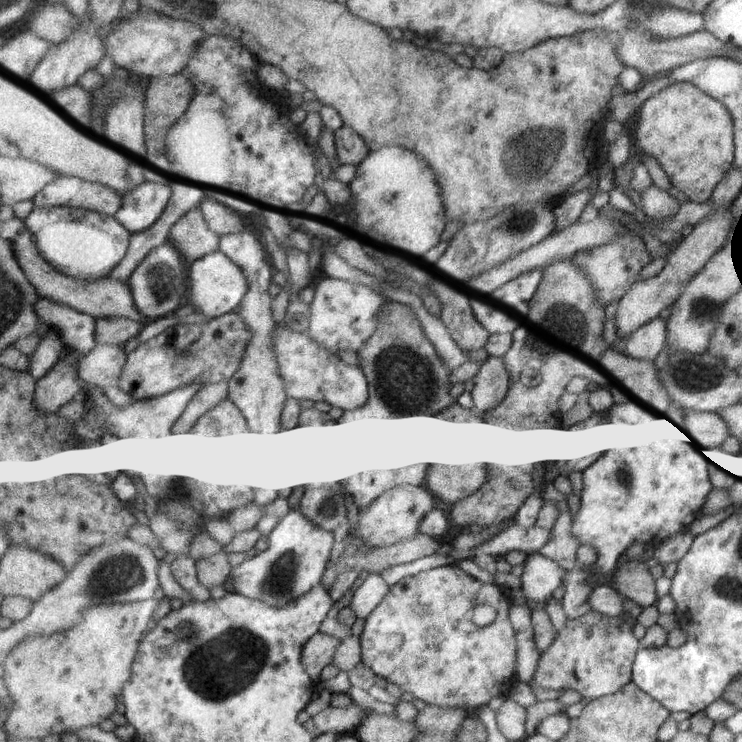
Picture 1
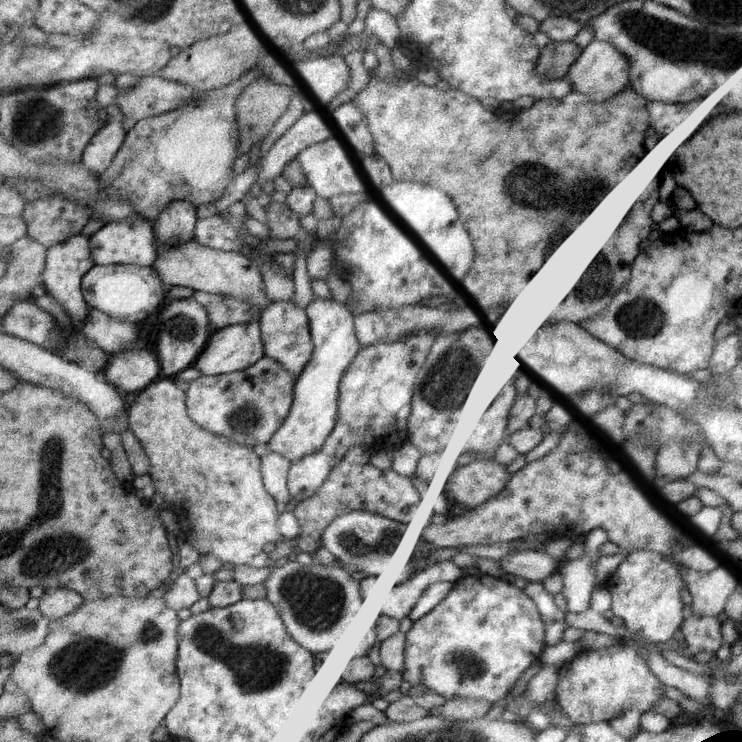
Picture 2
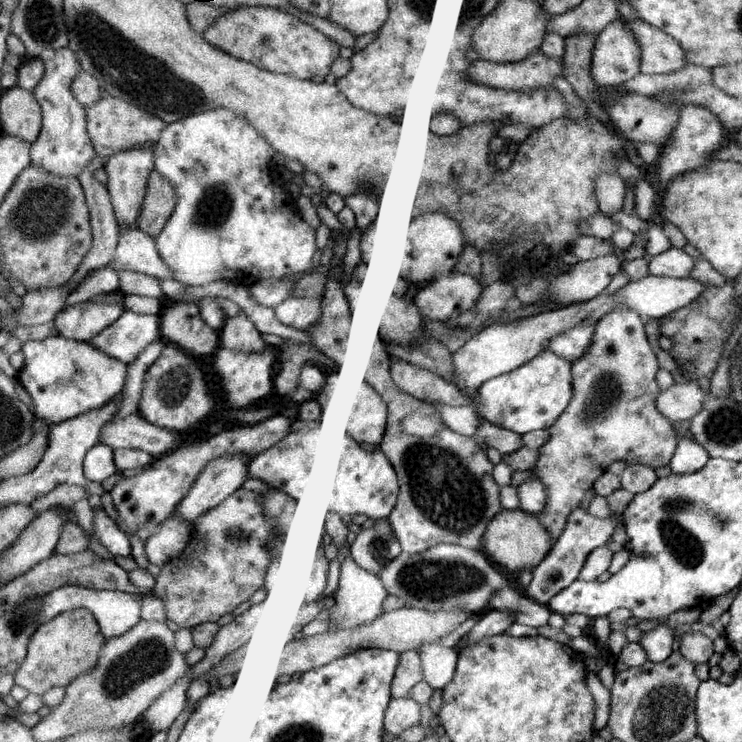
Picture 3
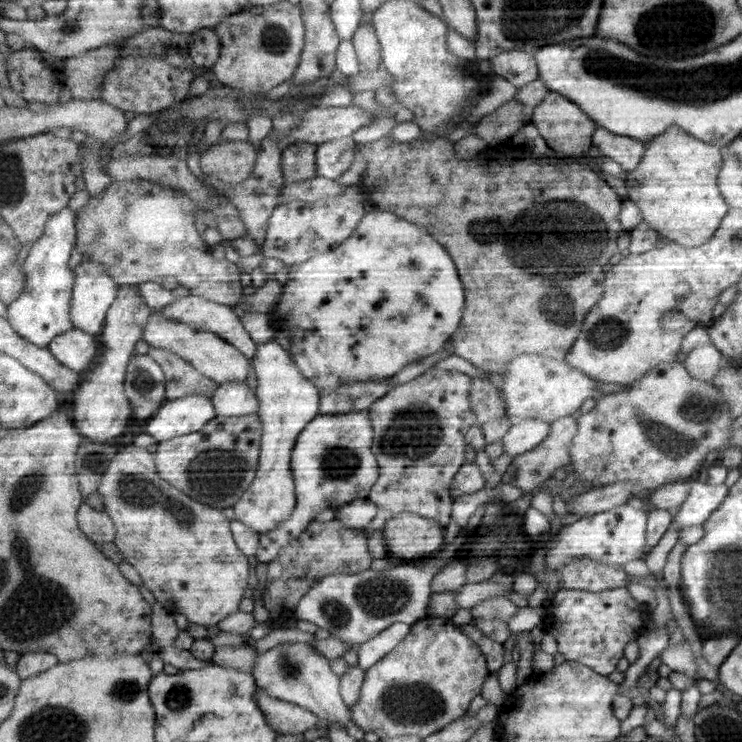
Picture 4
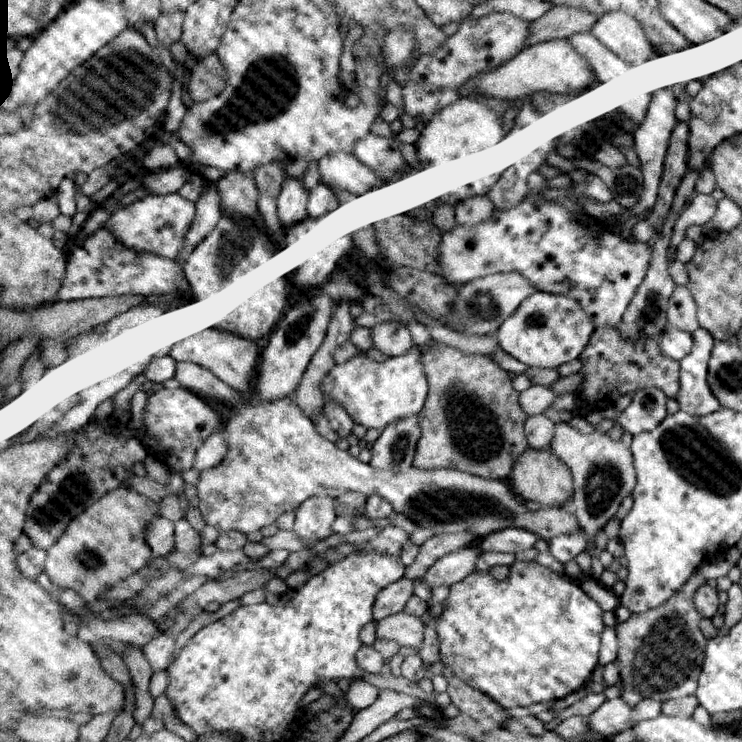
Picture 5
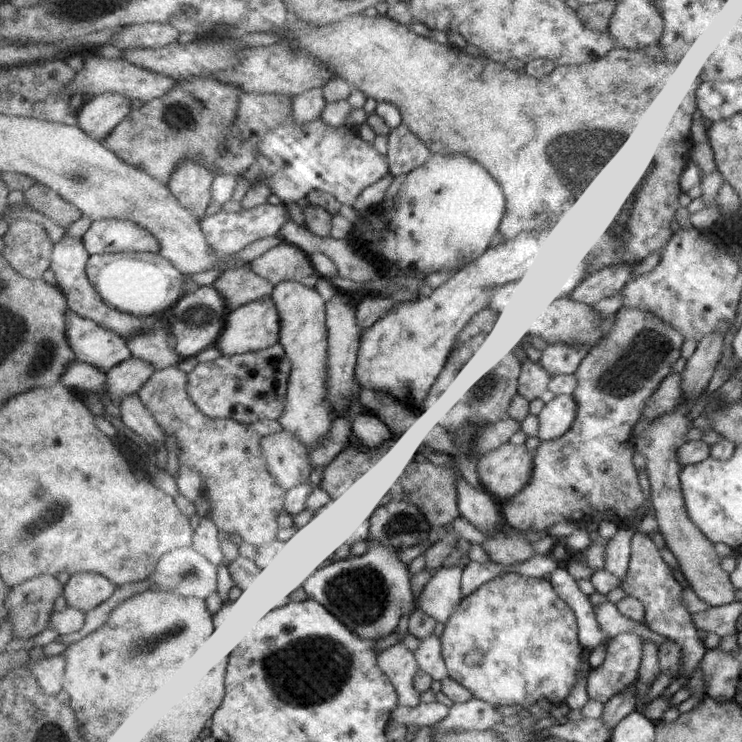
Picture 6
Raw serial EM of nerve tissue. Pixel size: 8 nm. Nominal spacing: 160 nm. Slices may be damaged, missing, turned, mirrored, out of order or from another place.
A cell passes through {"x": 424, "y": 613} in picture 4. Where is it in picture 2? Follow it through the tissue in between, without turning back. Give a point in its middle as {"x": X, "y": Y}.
{"x": 368, "y": 543}

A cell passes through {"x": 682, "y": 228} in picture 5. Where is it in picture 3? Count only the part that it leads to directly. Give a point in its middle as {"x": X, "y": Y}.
{"x": 675, "y": 263}

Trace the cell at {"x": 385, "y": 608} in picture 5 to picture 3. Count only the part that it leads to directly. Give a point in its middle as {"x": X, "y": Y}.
{"x": 411, "y": 671}

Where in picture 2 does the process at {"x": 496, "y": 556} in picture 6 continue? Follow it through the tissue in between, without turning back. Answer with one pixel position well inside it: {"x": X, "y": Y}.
{"x": 534, "y": 567}

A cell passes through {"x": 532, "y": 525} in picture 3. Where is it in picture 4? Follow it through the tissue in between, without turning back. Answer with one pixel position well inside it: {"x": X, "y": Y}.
{"x": 412, "y": 538}

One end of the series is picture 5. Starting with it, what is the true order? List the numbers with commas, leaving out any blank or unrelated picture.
5, 3, 1, 6, 2, 4

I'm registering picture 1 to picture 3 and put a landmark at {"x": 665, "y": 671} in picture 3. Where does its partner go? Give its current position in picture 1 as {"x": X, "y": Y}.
{"x": 613, "y": 621}

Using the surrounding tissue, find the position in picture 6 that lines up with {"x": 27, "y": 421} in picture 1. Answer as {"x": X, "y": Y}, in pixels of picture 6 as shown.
{"x": 82, "y": 453}

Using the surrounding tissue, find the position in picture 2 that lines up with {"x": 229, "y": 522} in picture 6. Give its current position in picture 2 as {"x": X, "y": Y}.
{"x": 216, "y": 541}

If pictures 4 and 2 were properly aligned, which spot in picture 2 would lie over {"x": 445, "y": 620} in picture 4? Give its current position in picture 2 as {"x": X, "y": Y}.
{"x": 487, "y": 576}

